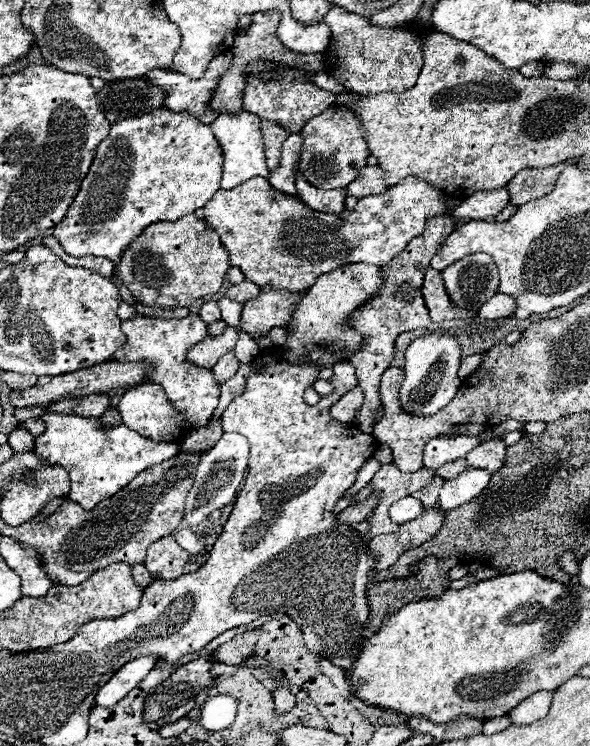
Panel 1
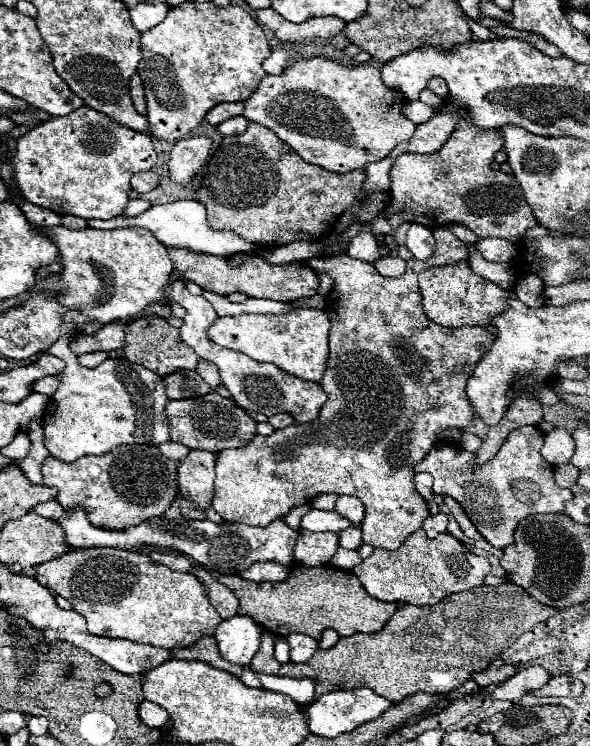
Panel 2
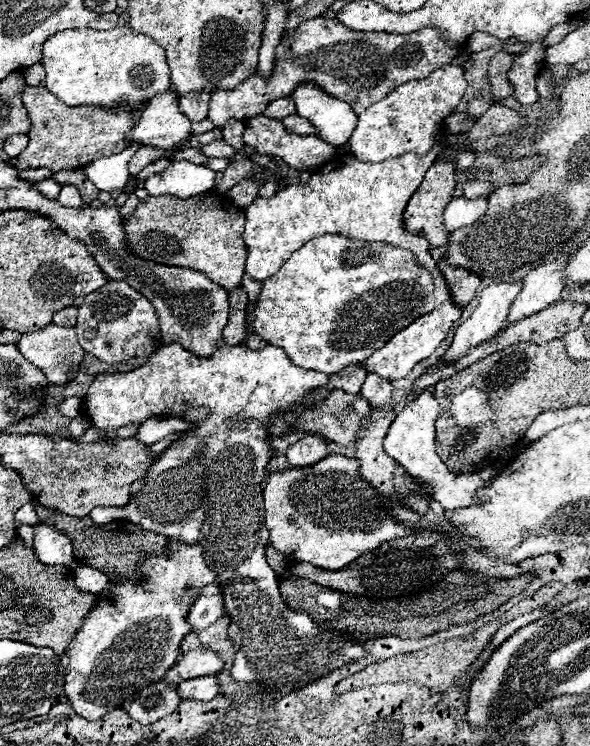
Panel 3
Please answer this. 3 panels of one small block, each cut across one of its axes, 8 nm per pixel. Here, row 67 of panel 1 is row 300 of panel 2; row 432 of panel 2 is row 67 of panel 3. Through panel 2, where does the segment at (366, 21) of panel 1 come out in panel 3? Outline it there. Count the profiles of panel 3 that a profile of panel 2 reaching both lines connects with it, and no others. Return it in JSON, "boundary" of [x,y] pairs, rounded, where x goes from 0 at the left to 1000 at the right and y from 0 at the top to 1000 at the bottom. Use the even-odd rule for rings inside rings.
{"boundary":[[[525,24],[475,54],[464,70],[461,102],[447,107],[427,97],[410,113],[393,121],[366,121],[356,126],[353,161],[376,172],[393,158],[431,158],[468,131],[488,131],[512,110],[532,110],[549,123],[590,137],[603,153],[644,137],[678,113],[722,105],[739,91],[756,86],[786,86],[797,78],[790,62],[766,62],[749,54],[739,38],[719,38],[695,46],[607,43],[569,24]]]}

